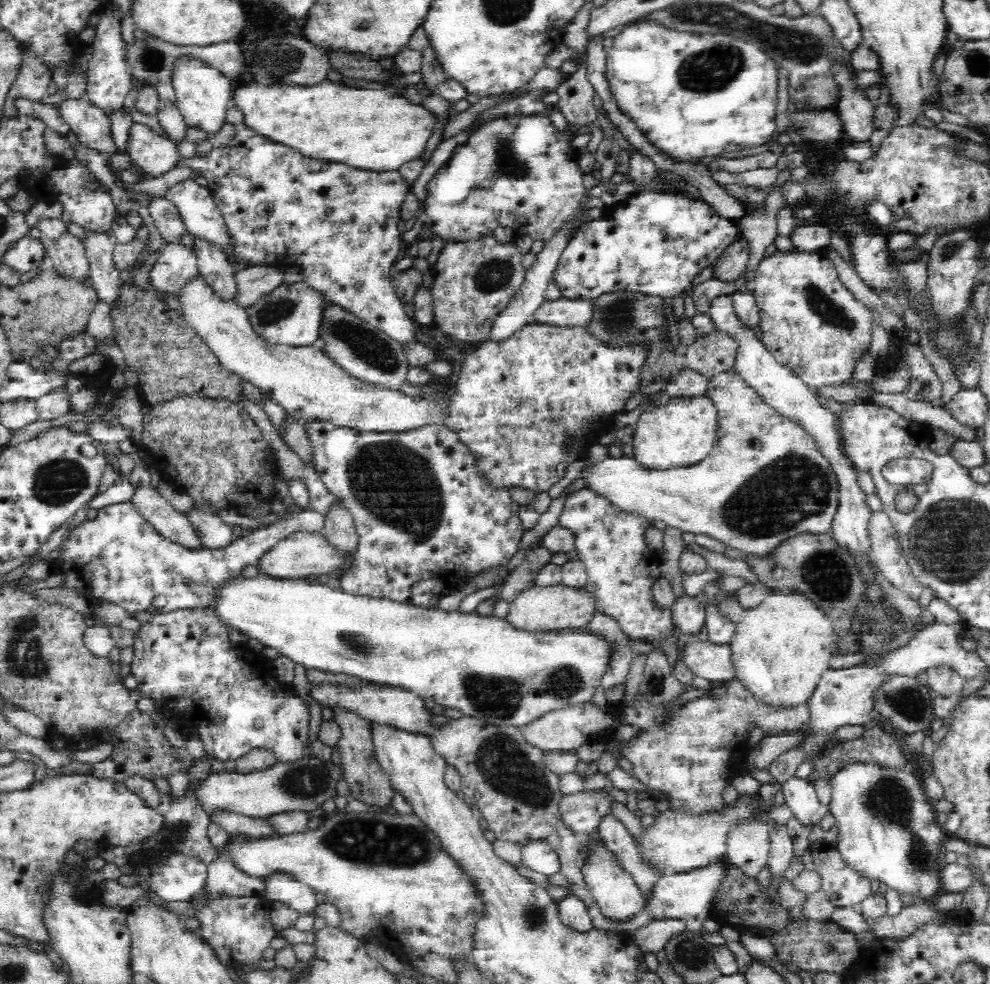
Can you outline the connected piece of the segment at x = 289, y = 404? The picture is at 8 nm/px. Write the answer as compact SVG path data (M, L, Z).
M200 272L188 278L188 282L175 293L180 303L179 313L218 360L244 381L257 386L266 398L279 404L301 425L306 420L318 419L360 432L404 432L442 423L446 418L447 400L427 401L360 380L324 354L320 339L303 347L264 341L252 329L245 308L236 301L222 300Z

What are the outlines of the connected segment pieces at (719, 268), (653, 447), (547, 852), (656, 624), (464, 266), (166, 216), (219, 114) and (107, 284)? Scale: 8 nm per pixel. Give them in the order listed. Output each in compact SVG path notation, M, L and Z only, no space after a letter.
M740 236L734 240L712 264L712 278L724 282L739 279L747 267L749 250L750 243L747 238Z
M709 394L700 396L676 396L670 398L668 404L663 407L653 406L640 409L641 415L635 426L633 445L633 457L646 468L652 470L668 470L668 468L680 468L692 466L712 452L717 435L717 408Z
M532 841L525 844L521 848L521 862L548 877L562 871L558 853L544 841Z
M583 489L570 493L560 509L559 525L573 533L578 561L585 565L585 590L593 595L595 608L617 620L622 632L631 640L664 642L677 626L669 608L656 608L652 586L662 577L659 553L650 552L644 535L652 526L637 512L624 512L595 490Z
M484 236L480 240L444 241L444 247L432 266L433 326L462 344L488 339L494 320L524 282L526 268L522 259L516 243L500 243L493 236Z
M152 196L148 210L164 242L178 243L178 236L184 234L186 230L175 204L170 203L166 197L154 198Z
M182 60L174 70L173 88L177 106L188 126L194 126L204 135L214 136L226 120L226 112L232 100L231 80L223 76L216 68L209 68L196 60Z
M84 230L84 252L88 257L89 278L98 293L99 300L112 305L118 298L122 282L120 271L115 267L113 252L115 243L107 232Z

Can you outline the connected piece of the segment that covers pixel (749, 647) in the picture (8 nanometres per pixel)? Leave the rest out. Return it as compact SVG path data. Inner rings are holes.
M772 591L758 607L745 611L735 630L729 643L734 678L754 699L780 709L807 704L833 656L834 629L824 612L806 596Z

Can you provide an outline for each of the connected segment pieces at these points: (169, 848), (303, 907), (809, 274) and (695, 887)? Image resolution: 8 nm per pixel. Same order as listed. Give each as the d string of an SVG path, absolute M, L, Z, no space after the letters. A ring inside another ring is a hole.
M186 795L182 800L176 800L172 806L162 810L162 828L144 838L142 842L132 842L126 846L105 846L100 847L98 855L104 858L106 862L113 862L121 870L121 874L132 876L137 880L137 884L147 886L151 880L151 872L163 865L164 861L182 853L188 857L198 857L202 862L209 865L214 860L215 846L208 838L207 828L211 820L208 815L198 807L194 795Z
M276 873L266 877L265 881L267 882L267 896L265 898L268 898L270 902L276 900L283 902L288 908L295 910L298 914L315 914L315 908L318 903L312 887L303 882L295 881L294 877L284 873Z
M776 250L775 253L769 257L764 257L760 261L754 280L751 283L751 289L753 295L756 297L756 304L759 308L760 323L758 331L760 339L780 364L788 365L788 368L791 368L792 372L795 372L795 375L799 376L809 388L818 388L822 384L842 385L842 382L846 378L853 376L855 373L854 352L864 350L871 342L870 329L872 329L872 315L870 315L870 309L865 304L856 300L854 295L844 286L844 283L839 279L833 261L825 253L807 253L800 251L782 253Z
M722 860L695 871L676 873L675 875L662 874L654 882L654 886L646 892L648 899L645 900L645 910L648 910L648 913L654 919L684 920L686 930L700 932L702 922L711 916L708 910L711 907L712 894L714 894L716 886L720 884L722 878L724 878Z

